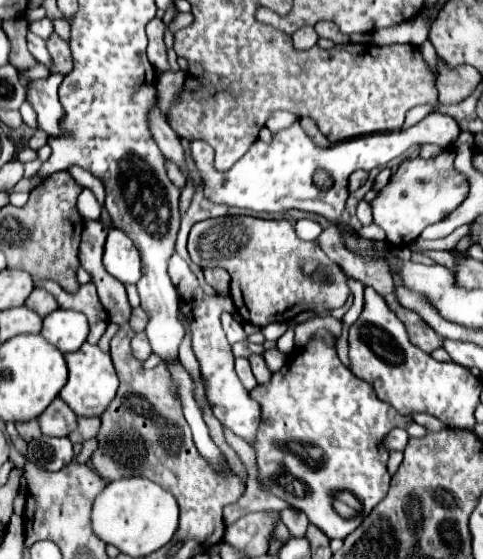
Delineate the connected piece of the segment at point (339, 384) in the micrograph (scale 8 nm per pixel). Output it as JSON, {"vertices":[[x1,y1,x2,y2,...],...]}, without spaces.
{"vertices":[[317,339,301,349,301,353,291,359,287,371,285,367,279,369,267,385,255,387,251,397,261,405,263,415,255,443,261,485,265,491,307,513,309,521,317,525,329,539,345,539,361,525,361,513,353,519,343,519,333,509,333,497,341,491,351,491,363,505,363,519,371,513,371,509,387,495,391,479,387,471,389,451,385,449,383,439,393,427,403,425,407,417,397,413,389,403,381,401,367,381,357,379,349,369,345,369,335,347,323,339]]}

